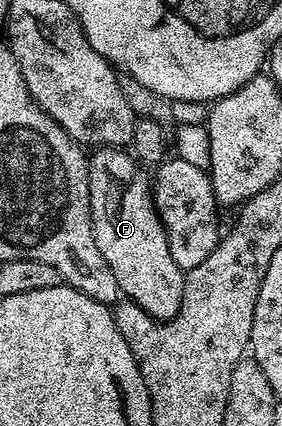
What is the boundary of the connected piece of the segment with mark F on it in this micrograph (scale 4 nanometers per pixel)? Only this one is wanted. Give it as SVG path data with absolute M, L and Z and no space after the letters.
M113 146L96 149L90 155L87 167L93 236L101 248L101 256L105 256L105 264L109 264L113 276L117 276L120 295L145 308L145 312L149 312L149 316L153 316L158 322L167 322L177 316L181 308L185 271L173 260L173 252L169 252L167 230L163 227L159 211L155 208L152 179L149 174L147 178L146 172L143 171L146 169L126 149Z

